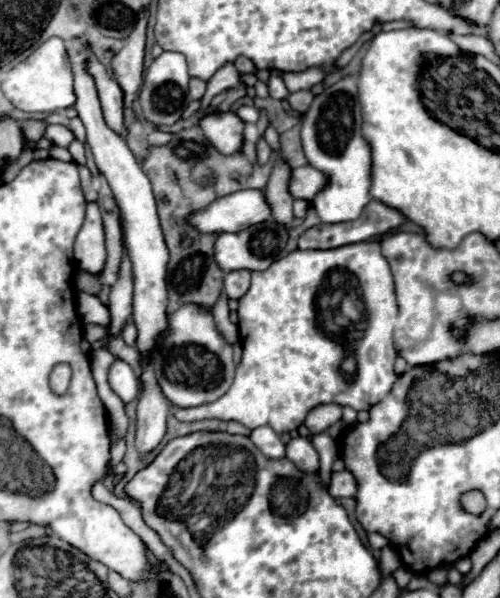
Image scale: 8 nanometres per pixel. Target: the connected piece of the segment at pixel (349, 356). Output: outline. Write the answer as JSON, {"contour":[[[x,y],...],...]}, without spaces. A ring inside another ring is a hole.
{"contour":[[[375,240],[369,242],[357,242],[357,244],[347,244],[339,246],[333,250],[295,250],[289,252],[287,256],[275,260],[267,270],[261,272],[251,272],[251,286],[243,298],[239,298],[239,334],[241,334],[241,344],[243,344],[243,356],[237,366],[235,382],[219,398],[217,402],[211,402],[211,406],[197,406],[197,408],[179,408],[179,420],[183,422],[193,422],[193,420],[205,420],[205,418],[219,418],[219,420],[235,420],[241,422],[247,428],[257,428],[257,426],[271,426],[277,434],[291,432],[299,424],[303,424],[307,412],[319,404],[339,404],[339,406],[351,406],[353,410],[369,410],[379,398],[389,394],[393,382],[397,380],[397,374],[393,370],[395,364],[395,346],[393,346],[393,324],[397,318],[397,300],[395,300],[395,286],[391,278],[391,268],[387,258],[381,254],[381,244]]]}

